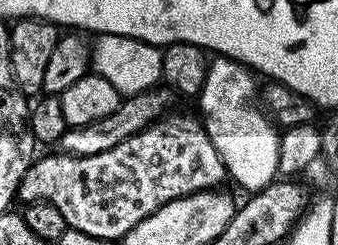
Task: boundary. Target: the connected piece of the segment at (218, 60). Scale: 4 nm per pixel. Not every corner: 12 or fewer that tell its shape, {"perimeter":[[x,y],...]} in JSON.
{"perimeter":[[218,55],[196,97],[229,180],[276,180],[280,133],[259,78]]}

